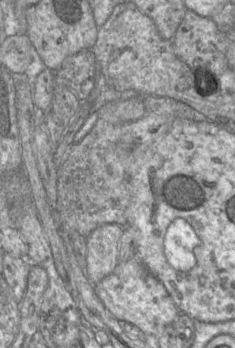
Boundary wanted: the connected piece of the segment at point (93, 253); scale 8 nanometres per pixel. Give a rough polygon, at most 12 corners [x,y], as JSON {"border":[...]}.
{"border":[[106,223],[86,242],[85,273],[93,285],[118,264],[123,227]]}

